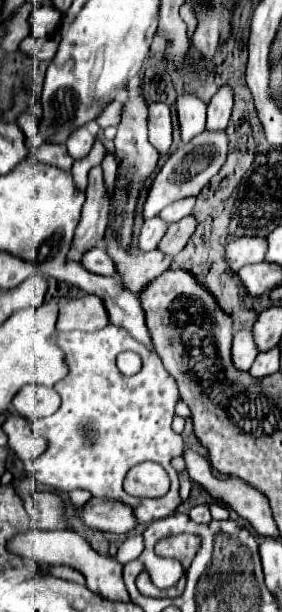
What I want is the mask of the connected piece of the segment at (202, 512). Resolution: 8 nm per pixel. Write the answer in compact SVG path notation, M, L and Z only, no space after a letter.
M196 505L190 509L190 519L196 521L196 523L210 523L212 517L210 517L210 509L208 505Z

